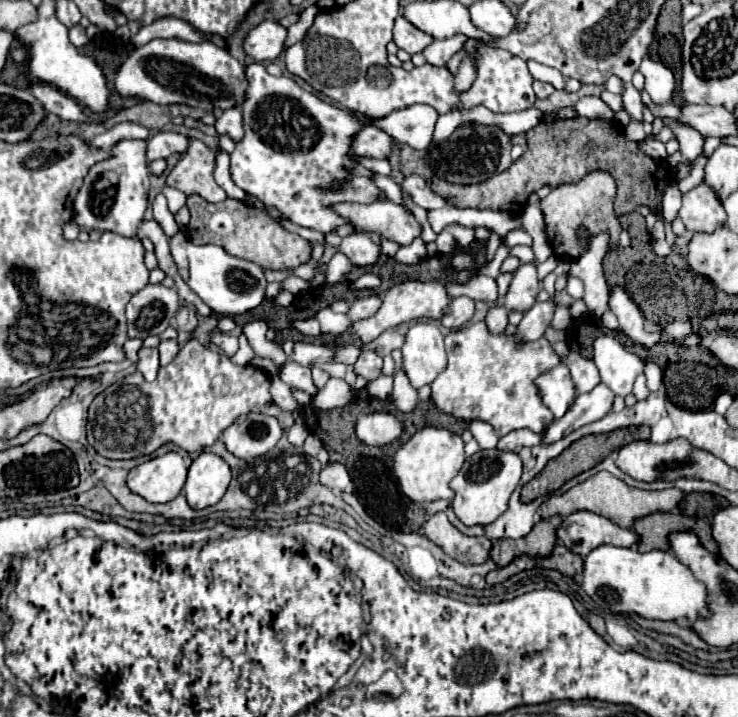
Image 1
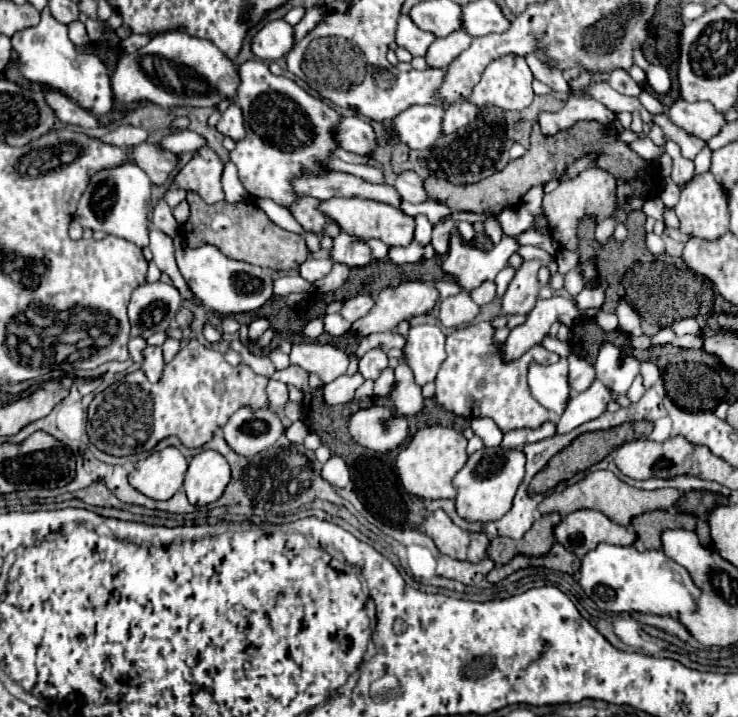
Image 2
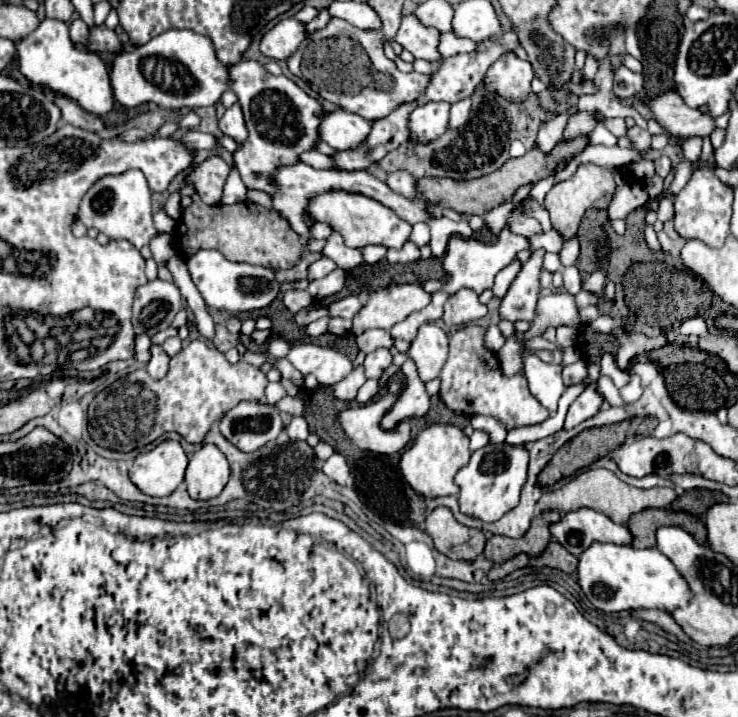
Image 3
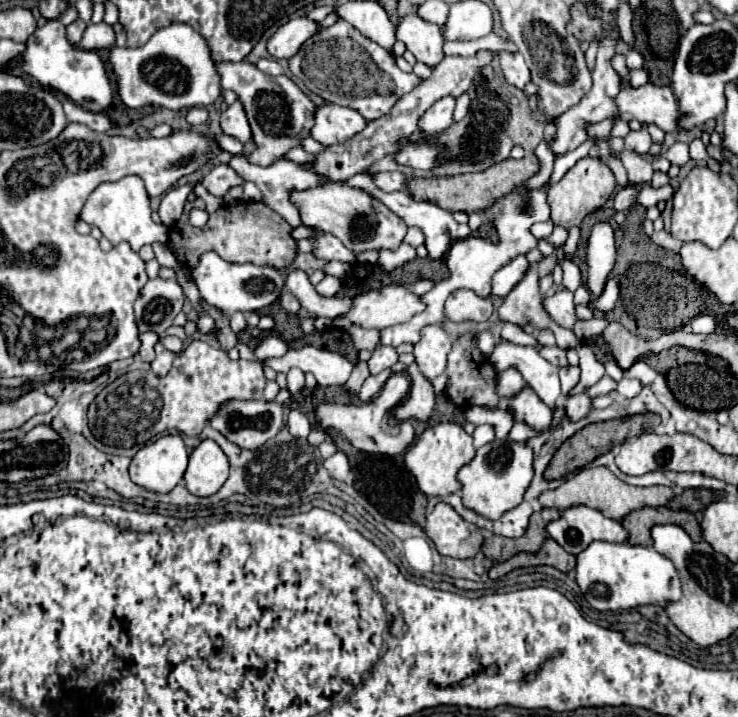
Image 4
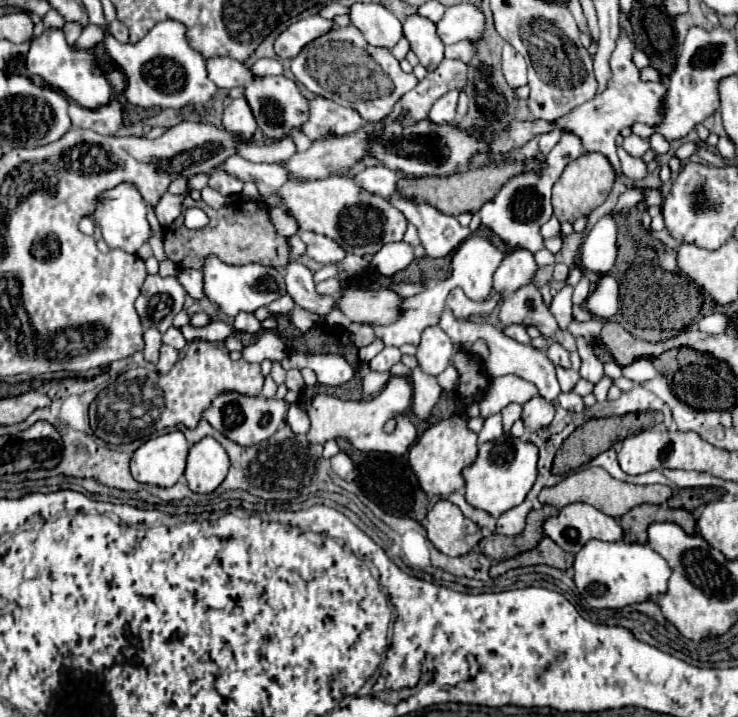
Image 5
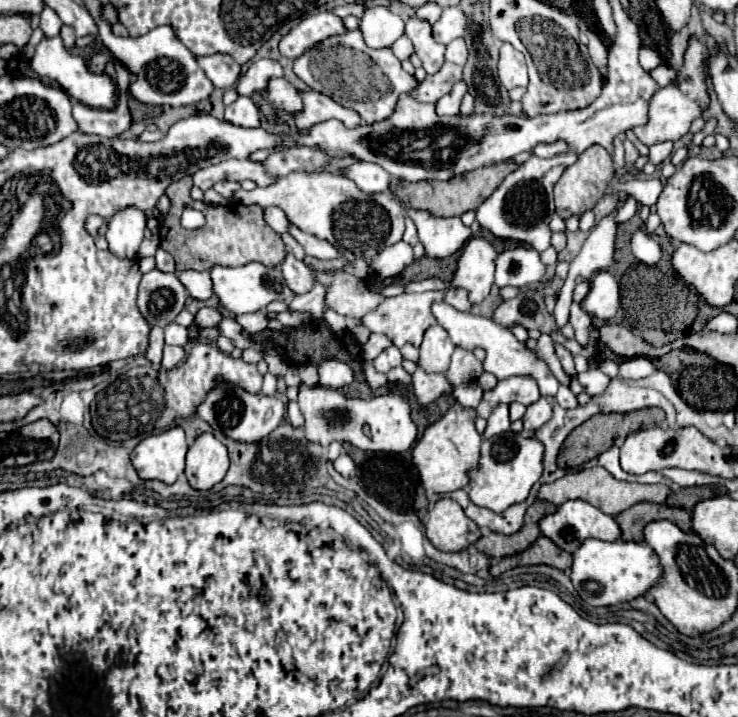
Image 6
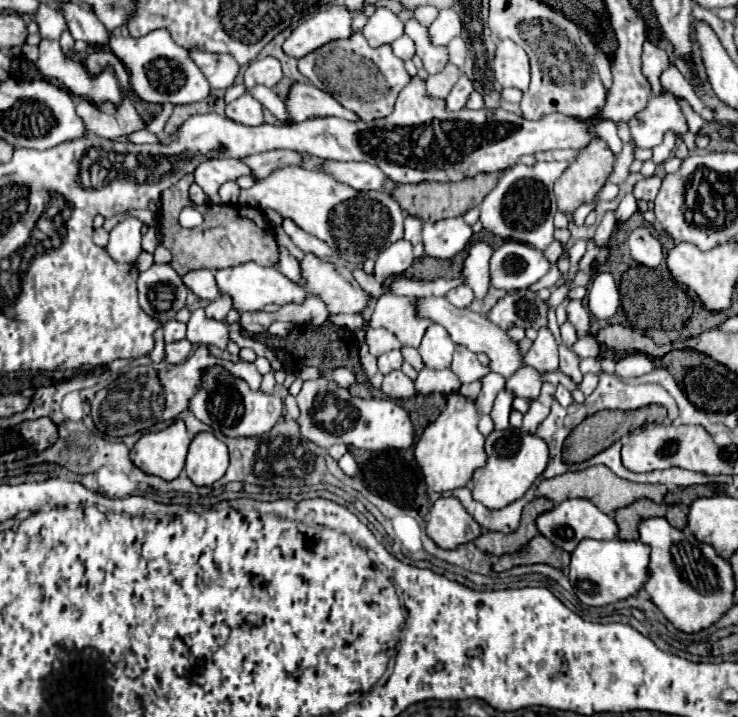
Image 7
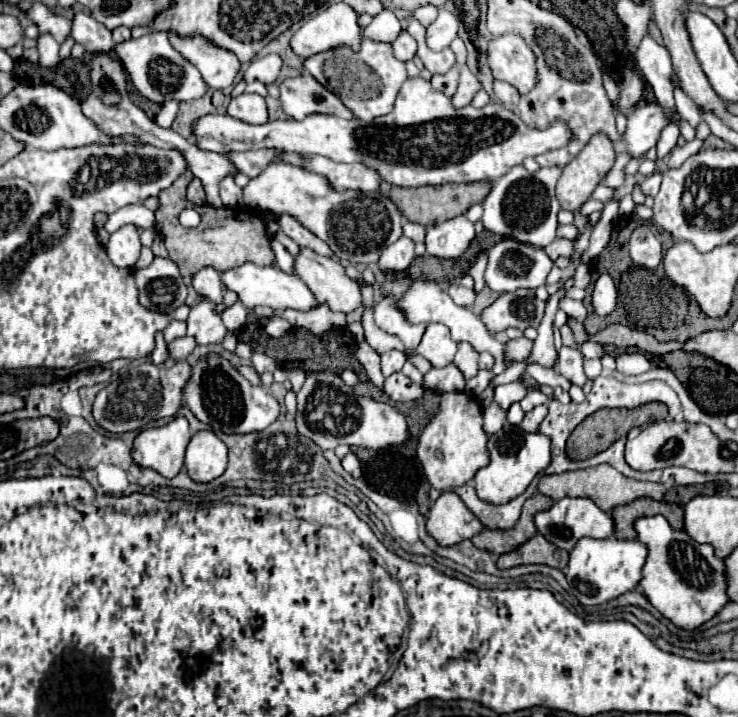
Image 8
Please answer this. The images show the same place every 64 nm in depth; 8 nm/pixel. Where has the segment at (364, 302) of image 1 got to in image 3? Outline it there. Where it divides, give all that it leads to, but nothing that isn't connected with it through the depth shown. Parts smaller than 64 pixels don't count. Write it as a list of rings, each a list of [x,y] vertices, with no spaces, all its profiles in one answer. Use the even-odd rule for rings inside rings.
[[[346,296],[338,302],[330,302],[328,306],[330,316],[342,316],[342,318],[354,318],[354,314],[362,308],[362,300],[358,296]]]

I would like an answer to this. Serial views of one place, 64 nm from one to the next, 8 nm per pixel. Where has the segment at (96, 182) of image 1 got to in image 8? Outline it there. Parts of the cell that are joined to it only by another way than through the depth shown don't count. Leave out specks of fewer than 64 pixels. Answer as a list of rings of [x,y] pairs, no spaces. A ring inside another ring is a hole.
[[[122,226],[116,230],[108,244],[106,244],[106,254],[112,260],[114,266],[118,268],[134,268],[138,256],[140,256],[140,236],[136,226]]]

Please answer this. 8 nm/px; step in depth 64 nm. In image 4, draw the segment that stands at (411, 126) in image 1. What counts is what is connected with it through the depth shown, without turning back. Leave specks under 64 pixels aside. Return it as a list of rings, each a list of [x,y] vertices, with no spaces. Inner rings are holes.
[[[444,96],[442,100],[438,100],[418,122],[420,130],[426,134],[440,134],[444,132],[454,120],[452,120],[452,112],[456,106],[456,98],[454,96]]]

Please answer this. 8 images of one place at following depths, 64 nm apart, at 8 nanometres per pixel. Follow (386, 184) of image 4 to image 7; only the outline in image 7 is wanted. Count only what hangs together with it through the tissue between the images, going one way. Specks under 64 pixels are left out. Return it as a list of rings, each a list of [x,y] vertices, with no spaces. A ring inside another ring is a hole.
[[[326,160],[322,164],[322,170],[330,176],[334,176],[338,182],[348,184],[352,188],[360,188],[360,192],[368,192],[368,190],[382,190],[384,186],[384,172],[374,166],[374,164],[366,164],[366,162],[334,162],[334,160]]]

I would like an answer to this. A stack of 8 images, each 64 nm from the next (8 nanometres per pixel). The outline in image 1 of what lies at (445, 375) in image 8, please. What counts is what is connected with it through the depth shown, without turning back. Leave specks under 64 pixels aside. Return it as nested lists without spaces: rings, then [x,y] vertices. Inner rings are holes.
[[[396,370],[396,374],[394,374],[394,392],[392,392],[390,400],[400,412],[412,412],[416,408],[418,390],[412,388],[404,370]]]

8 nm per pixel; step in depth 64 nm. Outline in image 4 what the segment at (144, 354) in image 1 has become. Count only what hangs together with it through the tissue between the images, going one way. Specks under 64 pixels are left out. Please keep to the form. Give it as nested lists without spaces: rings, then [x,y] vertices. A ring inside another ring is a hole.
[[[158,342],[156,344],[156,360],[150,364],[150,370],[154,374],[158,374],[158,376],[166,376],[168,370],[172,368],[172,360],[174,358],[176,358],[176,354],[170,352],[170,350],[166,350],[166,348],[162,348],[162,344]]]

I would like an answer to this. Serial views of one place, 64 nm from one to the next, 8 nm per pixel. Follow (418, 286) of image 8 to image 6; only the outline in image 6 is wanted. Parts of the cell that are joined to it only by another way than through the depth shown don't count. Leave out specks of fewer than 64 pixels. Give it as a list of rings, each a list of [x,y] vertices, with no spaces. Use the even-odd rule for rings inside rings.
[[[434,302],[432,304],[432,314],[434,314],[436,322],[448,332],[450,340],[456,346],[466,348],[466,350],[482,348],[486,352],[486,360],[484,360],[484,370],[486,372],[496,374],[500,380],[510,378],[510,376],[518,376],[518,374],[530,374],[532,378],[538,380],[542,396],[546,396],[546,398],[554,398],[556,396],[558,380],[552,376],[548,366],[532,350],[528,350],[522,342],[518,342],[512,336],[512,332],[508,328],[502,328],[494,320],[484,318],[484,316],[476,316],[472,312],[458,312],[456,308],[450,308],[450,304],[446,304],[446,302]]]

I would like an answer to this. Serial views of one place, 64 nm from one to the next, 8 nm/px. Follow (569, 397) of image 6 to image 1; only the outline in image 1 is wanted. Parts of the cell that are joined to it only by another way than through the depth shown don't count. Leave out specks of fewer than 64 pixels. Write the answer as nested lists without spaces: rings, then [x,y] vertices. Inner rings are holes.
[[[598,384],[592,392],[576,396],[574,404],[568,408],[568,412],[546,428],[544,444],[556,442],[562,436],[574,432],[576,428],[600,420],[602,416],[606,416],[610,412],[612,402],[614,402],[614,392],[606,384]]]

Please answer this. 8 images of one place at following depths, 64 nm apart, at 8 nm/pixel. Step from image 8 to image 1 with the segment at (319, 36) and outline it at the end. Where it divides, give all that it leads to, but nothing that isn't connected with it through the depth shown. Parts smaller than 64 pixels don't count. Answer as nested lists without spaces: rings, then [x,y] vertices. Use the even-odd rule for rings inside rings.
[[[266,20],[248,34],[244,40],[244,50],[258,62],[276,60],[284,52],[286,34],[288,30],[276,20]]]

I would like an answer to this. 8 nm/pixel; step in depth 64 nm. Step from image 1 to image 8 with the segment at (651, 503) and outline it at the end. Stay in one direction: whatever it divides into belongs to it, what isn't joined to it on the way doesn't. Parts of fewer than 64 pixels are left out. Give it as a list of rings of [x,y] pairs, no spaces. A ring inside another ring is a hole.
[[[598,464],[592,468],[562,472],[562,474],[554,474],[554,476],[544,474],[538,482],[538,492],[550,496],[552,500],[560,500],[564,496],[586,496],[598,508],[602,508],[604,512],[610,512],[614,506],[622,506],[622,504],[628,504],[628,502],[632,502],[636,498],[644,498],[644,496],[654,498],[654,500],[662,500],[666,488],[658,482],[640,482],[640,480],[626,478],[618,470],[614,470],[610,464]]]

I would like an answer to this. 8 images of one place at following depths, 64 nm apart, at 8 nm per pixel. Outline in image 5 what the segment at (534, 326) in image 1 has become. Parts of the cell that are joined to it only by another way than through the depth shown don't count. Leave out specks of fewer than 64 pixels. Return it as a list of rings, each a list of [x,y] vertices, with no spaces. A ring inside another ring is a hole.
[[[566,284],[552,300],[550,312],[554,314],[554,318],[558,320],[558,326],[562,330],[566,330],[566,326],[572,322],[572,286]],[[508,374],[508,376],[494,378],[490,380],[490,386],[478,400],[480,416],[488,418],[500,412],[502,408],[506,408],[510,402],[526,404],[534,396],[538,396],[538,390],[534,388],[534,384],[530,384],[528,380],[522,380],[520,376]]]

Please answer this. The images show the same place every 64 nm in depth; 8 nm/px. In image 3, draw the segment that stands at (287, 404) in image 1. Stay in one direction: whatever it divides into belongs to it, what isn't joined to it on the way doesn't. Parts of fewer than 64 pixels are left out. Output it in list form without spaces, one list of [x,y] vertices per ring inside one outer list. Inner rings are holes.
[[[270,382],[266,386],[266,402],[276,404],[282,396],[286,396],[286,390],[280,386],[280,382]]]

